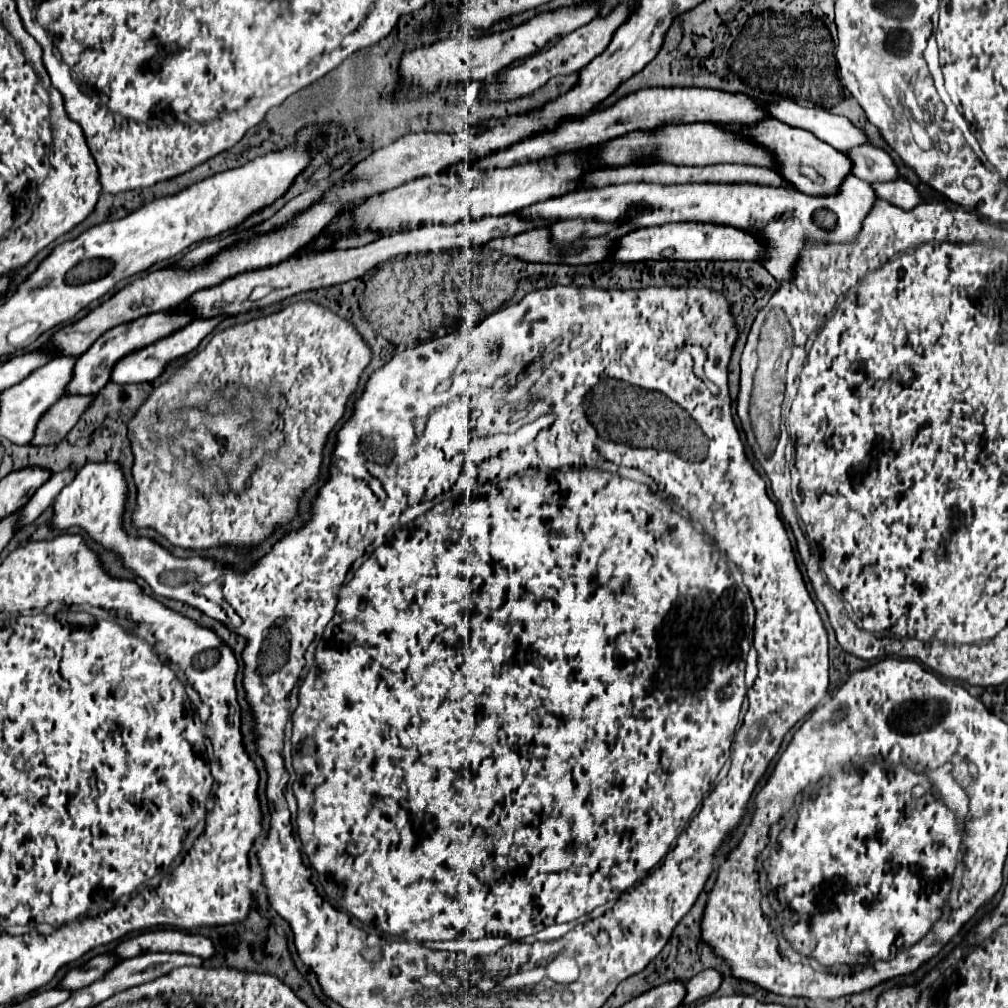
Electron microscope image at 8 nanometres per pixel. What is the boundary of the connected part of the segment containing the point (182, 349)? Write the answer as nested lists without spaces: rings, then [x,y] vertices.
[[[213,317],[213,319],[195,319],[193,323],[189,323],[189,327],[183,327],[181,331],[177,331],[177,335],[169,335],[169,339],[157,339],[157,343],[151,343],[151,347],[141,347],[141,351],[133,351],[133,355],[127,355],[125,359],[119,359],[113,365],[113,375],[111,381],[113,383],[147,383],[153,381],[155,377],[159,377],[165,369],[165,365],[171,359],[183,357],[187,353],[191,353],[199,341],[211,333],[215,329],[215,325],[221,321],[223,317]]]

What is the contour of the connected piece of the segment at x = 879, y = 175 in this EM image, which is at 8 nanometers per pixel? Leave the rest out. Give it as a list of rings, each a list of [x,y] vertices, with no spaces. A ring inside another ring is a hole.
[[[867,145],[867,147],[853,147],[853,151],[843,153],[847,155],[847,159],[853,159],[853,175],[865,179],[867,183],[899,179],[893,159],[883,149]]]

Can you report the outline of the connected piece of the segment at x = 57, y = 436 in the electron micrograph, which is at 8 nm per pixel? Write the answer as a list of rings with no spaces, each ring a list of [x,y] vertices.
[[[65,395],[61,401],[57,401],[41,417],[41,423],[37,423],[35,439],[33,439],[31,445],[53,445],[53,443],[61,443],[61,439],[65,439],[65,435],[79,421],[81,413],[87,409],[89,399],[93,399],[93,397]]]

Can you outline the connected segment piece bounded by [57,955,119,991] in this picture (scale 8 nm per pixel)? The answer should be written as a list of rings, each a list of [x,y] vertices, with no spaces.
[[[97,955],[97,957],[89,959],[87,963],[83,963],[81,967],[69,969],[57,987],[65,987],[69,991],[75,991],[85,985],[91,985],[93,981],[101,979],[117,961],[119,959],[113,955]]]

